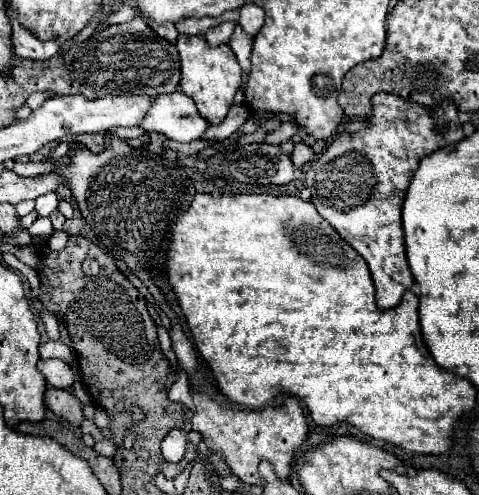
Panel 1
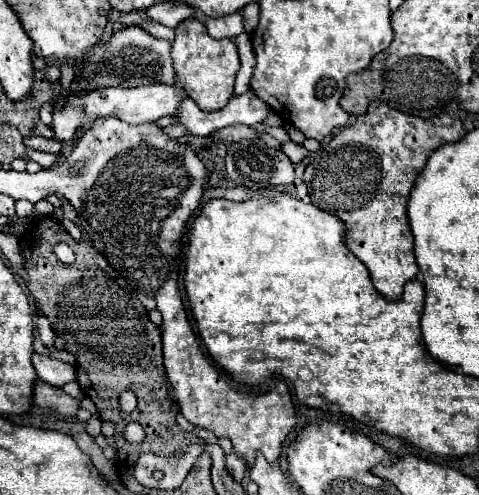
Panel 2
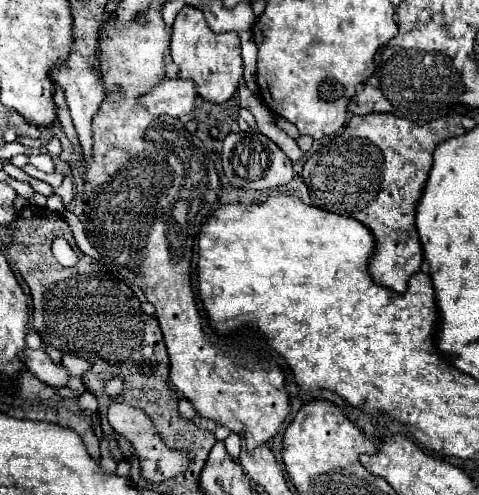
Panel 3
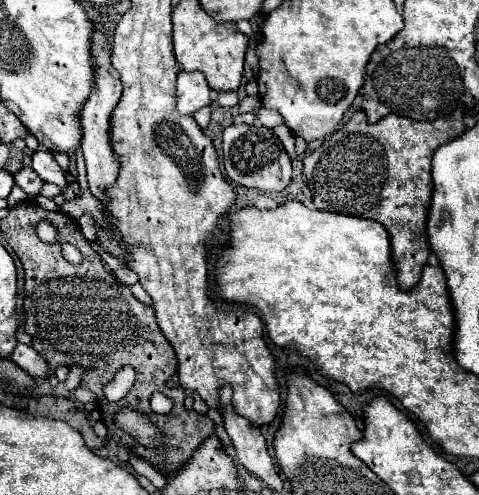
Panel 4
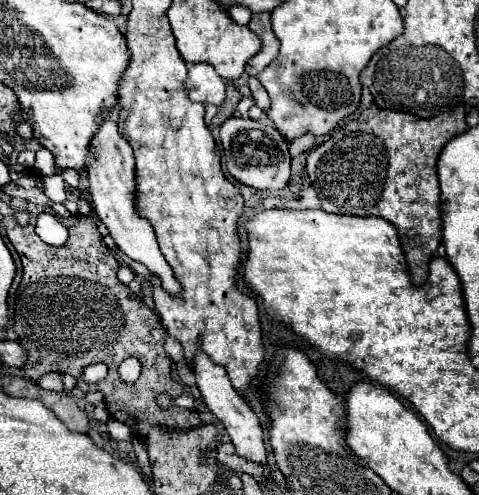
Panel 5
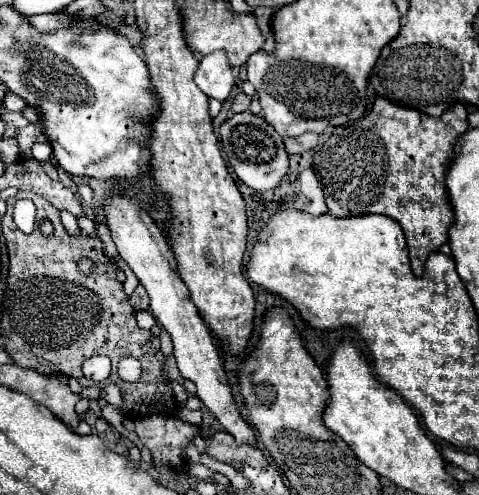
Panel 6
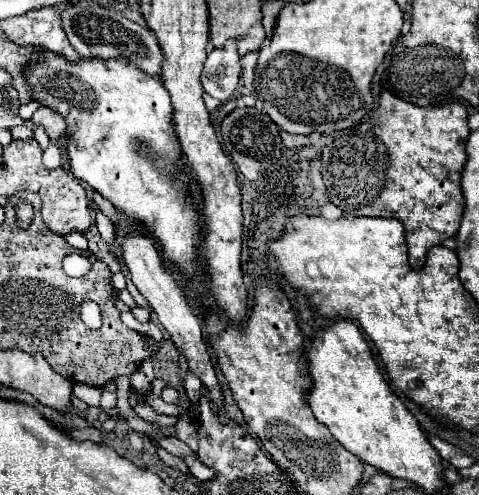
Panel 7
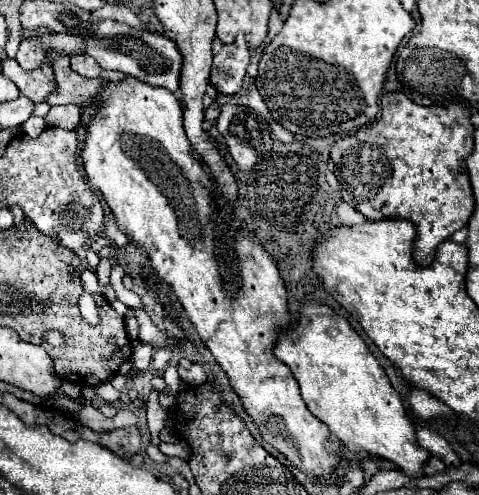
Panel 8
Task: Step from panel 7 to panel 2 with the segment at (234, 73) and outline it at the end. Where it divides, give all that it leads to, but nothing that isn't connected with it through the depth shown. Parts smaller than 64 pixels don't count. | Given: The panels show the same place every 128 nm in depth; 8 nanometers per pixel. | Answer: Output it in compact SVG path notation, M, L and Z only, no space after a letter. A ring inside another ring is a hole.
M150 84L150 86L136 86L136 88L104 88L104 90L94 90L86 92L80 96L70 96L62 102L60 108L54 108L52 112L52 132L54 140L72 140L80 128L86 128L90 122L96 118L112 116L122 122L128 122L132 126L144 124L144 122L154 122L162 116L172 116L176 108L180 106L180 100L184 98L182 90L176 86L168 84Z

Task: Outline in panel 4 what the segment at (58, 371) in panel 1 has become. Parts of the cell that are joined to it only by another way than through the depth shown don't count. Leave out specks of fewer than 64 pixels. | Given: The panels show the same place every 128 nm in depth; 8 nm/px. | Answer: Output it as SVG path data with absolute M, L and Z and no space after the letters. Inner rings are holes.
M18 344L16 350L12 352L10 360L34 378L46 378L48 376L48 362L44 362L44 358L28 344Z

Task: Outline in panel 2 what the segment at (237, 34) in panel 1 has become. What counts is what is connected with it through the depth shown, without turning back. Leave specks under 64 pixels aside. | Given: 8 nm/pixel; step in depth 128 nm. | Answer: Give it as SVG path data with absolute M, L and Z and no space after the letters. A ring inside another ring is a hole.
M242 32L240 36L234 38L238 54L240 54L240 72L236 78L236 94L244 94L248 90L252 72L254 72L254 52L252 52L252 44L250 44L250 36L246 32Z

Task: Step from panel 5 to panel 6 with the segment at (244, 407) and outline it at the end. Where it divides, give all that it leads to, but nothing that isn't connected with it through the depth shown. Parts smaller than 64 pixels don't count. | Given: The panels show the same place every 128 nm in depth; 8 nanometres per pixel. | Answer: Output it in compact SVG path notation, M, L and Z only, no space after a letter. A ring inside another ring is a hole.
M110 194L102 204L102 208L106 214L106 224L110 226L112 232L112 240L118 248L118 254L134 270L140 284L144 284L150 296L150 310L154 318L172 336L174 358L180 374L198 386L198 398L218 418L218 422L236 438L236 444L256 446L254 428L238 412L232 388L228 386L228 378L222 368L222 360L218 356L218 348L214 346L214 338L204 320L200 318L196 306L192 304L186 284L176 274L176 262L172 258L172 250L162 232L158 230L156 222L150 218L150 214L138 200L128 196Z

